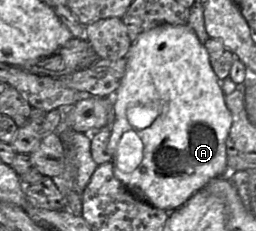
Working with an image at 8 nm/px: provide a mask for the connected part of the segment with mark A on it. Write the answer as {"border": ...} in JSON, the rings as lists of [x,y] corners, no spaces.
{"border":[[[163,24],[141,33],[126,58],[126,72],[114,96],[115,120],[109,141],[114,173],[136,196],[172,212],[209,181],[228,172],[226,139],[232,116],[207,49],[188,24]]]}

